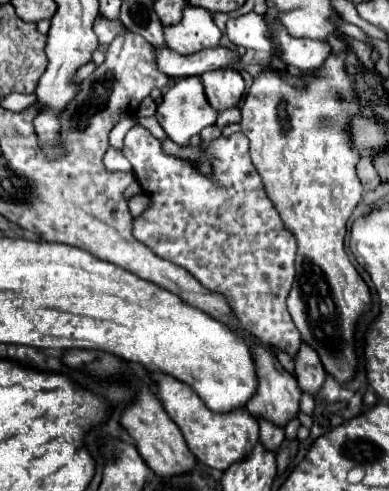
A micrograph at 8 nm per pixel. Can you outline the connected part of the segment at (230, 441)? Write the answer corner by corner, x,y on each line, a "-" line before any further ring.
154,372
152,378
158,384
158,398
162,400
162,406
166,408
168,416
178,424
188,442
188,448
202,464
216,470
226,470
252,452
254,444
260,438
260,426
256,424
256,418
246,412
246,408
228,414
216,414
204,406
200,396
196,396
196,392
188,388
188,384
160,372

